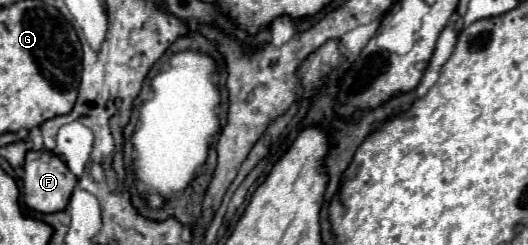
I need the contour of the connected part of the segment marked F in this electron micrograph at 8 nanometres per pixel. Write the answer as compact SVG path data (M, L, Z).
M42 148L42 150L30 150L26 154L24 162L24 202L28 208L50 214L60 212L68 206L68 198L76 186L76 176L68 170L66 162L60 160L54 152Z

